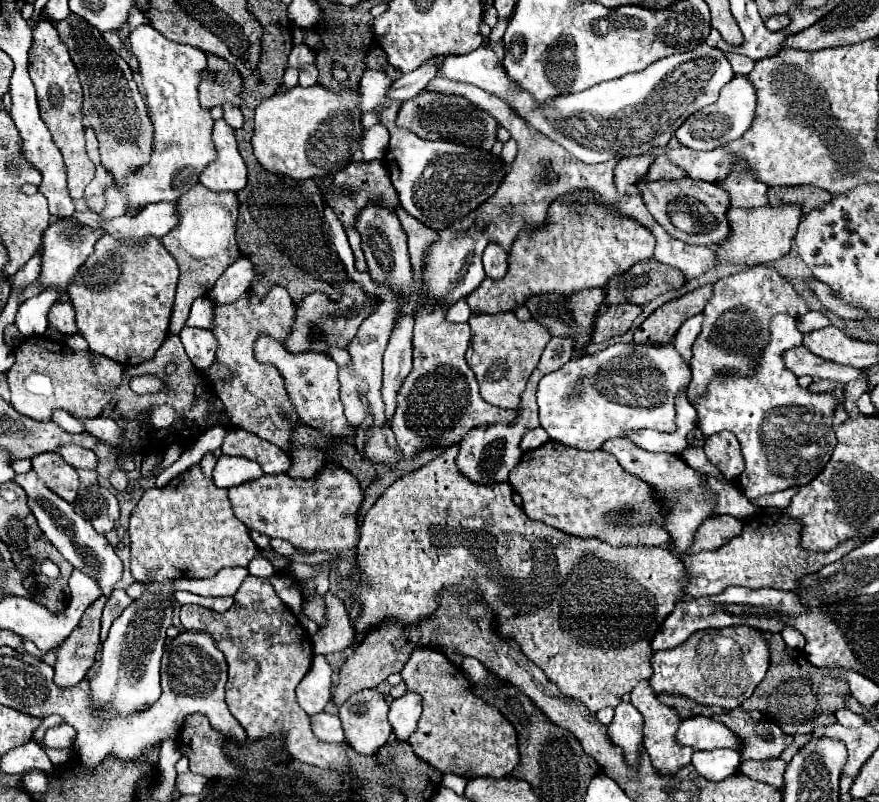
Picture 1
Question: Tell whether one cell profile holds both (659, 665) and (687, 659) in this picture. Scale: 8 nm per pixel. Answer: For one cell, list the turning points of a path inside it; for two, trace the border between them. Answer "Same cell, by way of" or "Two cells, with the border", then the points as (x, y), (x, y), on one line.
Same cell, by way of (658, 660)

